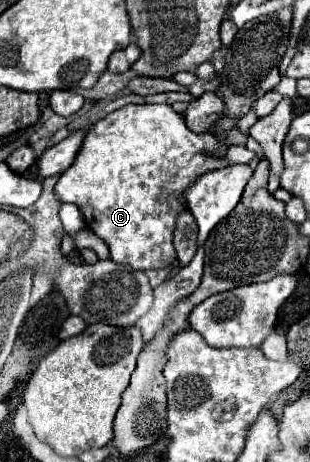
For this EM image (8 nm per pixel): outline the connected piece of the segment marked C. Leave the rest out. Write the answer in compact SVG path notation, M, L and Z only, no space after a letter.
M127 104L97 120L85 134L75 162L61 174L55 196L61 202L73 202L85 216L87 226L103 238L111 250L111 260L129 264L135 270L159 270L175 260L173 230L175 218L185 208L183 190L201 174L225 168L229 162L217 154L225 150L209 132L195 134L187 128L181 114L169 104Z

